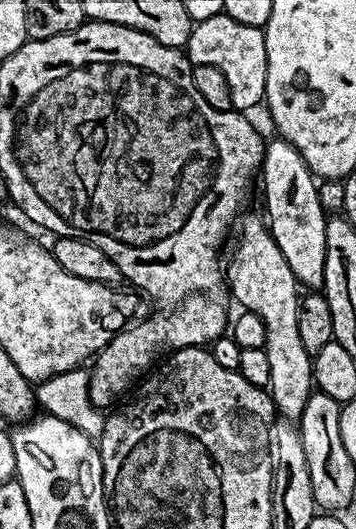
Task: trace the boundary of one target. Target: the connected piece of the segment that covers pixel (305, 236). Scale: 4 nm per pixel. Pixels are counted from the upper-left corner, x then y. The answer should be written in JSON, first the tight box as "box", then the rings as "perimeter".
{"box":[260,136,328,287],"perimeter":[[[281,136],[266,142],[266,154],[262,157],[260,183],[266,189],[265,217],[268,219],[270,235],[276,240],[276,248],[284,252],[288,268],[303,287],[321,287],[324,280],[324,232],[328,213],[320,204],[318,185],[308,168],[304,156]]]}

